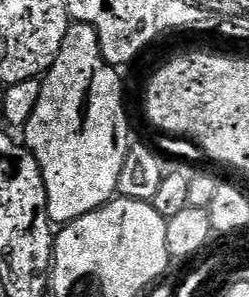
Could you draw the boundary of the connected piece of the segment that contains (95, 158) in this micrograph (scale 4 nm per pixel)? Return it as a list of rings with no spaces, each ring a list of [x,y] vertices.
[[[71,22],[64,45],[42,79],[40,101],[26,123],[26,144],[36,157],[46,182],[48,213],[55,224],[65,225],[100,209],[118,195],[124,161],[132,146],[130,119],[122,104],[122,79],[102,55],[96,29]]]

